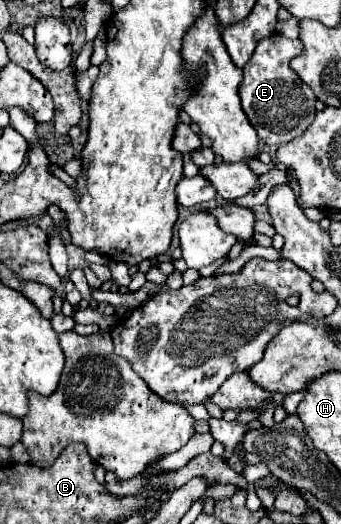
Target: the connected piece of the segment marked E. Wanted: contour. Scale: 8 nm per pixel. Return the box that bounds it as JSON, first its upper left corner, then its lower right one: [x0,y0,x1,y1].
[240,33,316,143]

